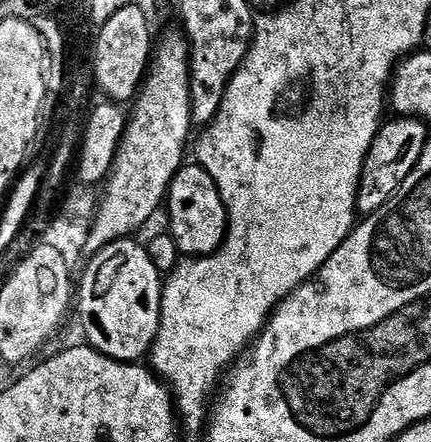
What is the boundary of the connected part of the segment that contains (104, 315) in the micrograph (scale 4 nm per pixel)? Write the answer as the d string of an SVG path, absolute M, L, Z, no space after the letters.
M133 237L121 238L110 242L93 255L94 258L86 266L82 274L82 283L76 286L76 302L78 298L78 318L82 321L82 334L85 341L105 357L114 361L137 363L148 351L160 328L162 319L162 287L163 271L158 269L152 260L149 249L142 246Z

